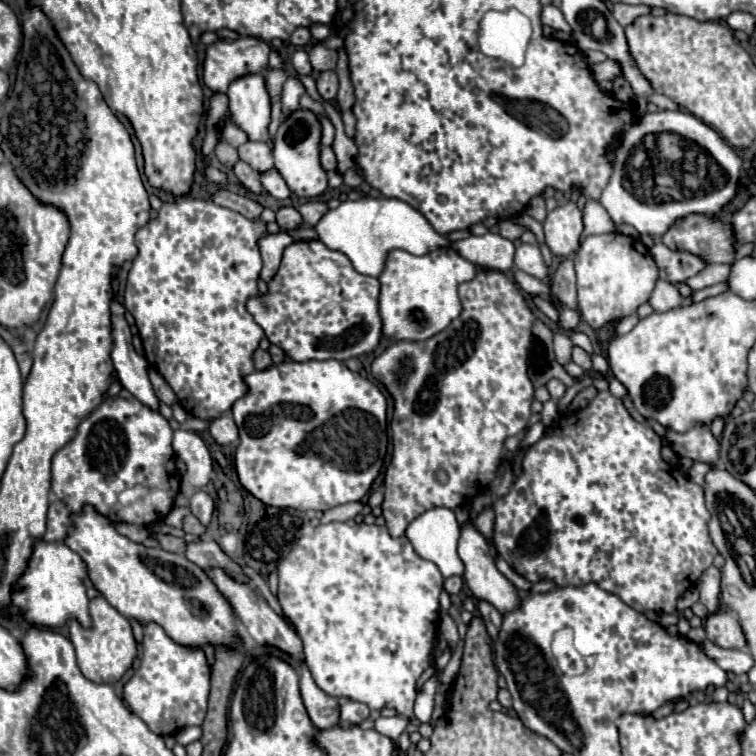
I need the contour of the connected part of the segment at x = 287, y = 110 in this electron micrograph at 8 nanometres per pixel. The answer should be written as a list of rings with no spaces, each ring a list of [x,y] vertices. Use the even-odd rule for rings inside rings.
[[[296,74],[288,76],[286,84],[284,84],[284,90],[282,90],[282,114],[288,116],[292,114],[294,110],[298,110],[298,100],[300,96],[306,92],[304,84],[298,80]]]

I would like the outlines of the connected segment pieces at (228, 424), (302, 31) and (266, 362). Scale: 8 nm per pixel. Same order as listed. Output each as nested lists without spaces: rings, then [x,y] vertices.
[[[220,416],[210,424],[210,434],[218,444],[232,444],[238,440],[238,428],[232,416]]]
[[[296,28],[294,30],[294,34],[292,34],[292,44],[294,46],[306,48],[310,42],[312,42],[312,36],[310,36],[310,30],[308,28]]]
[[[258,348],[258,350],[254,352],[254,356],[252,356],[252,362],[254,362],[256,370],[266,370],[266,368],[270,368],[270,366],[272,366],[270,354],[268,354],[266,350],[262,350],[262,348]]]

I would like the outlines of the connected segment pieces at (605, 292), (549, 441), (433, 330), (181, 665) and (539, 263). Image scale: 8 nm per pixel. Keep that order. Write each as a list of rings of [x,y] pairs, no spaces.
[[[618,232],[588,236],[580,244],[574,264],[578,276],[580,312],[594,330],[634,314],[640,304],[648,302],[658,280],[658,268],[648,246],[640,238]]]
[[[608,390],[598,392],[598,396],[586,408],[566,414],[558,422],[556,428],[548,430],[546,436],[542,436],[534,446],[530,446],[530,450],[526,452],[524,462],[522,462],[522,474],[516,478],[512,490],[504,498],[494,502],[494,514],[496,514],[494,544],[496,544],[498,552],[510,564],[510,568],[514,572],[518,572],[520,576],[524,576],[528,582],[552,580],[558,588],[584,586],[588,582],[594,582],[600,588],[604,588],[606,592],[618,596],[622,602],[626,602],[630,608],[634,608],[638,612],[654,610],[658,614],[672,614],[676,610],[678,598],[686,590],[696,586],[700,574],[712,564],[718,550],[714,550],[714,544],[710,542],[710,534],[708,534],[710,512],[704,504],[704,488],[690,482],[688,476],[678,466],[670,466],[668,462],[664,462],[660,450],[662,450],[662,440],[648,424],[636,422],[624,408],[622,400],[614,398]]]
[[[436,248],[424,256],[414,256],[404,250],[392,250],[386,260],[386,268],[380,274],[380,316],[384,324],[384,336],[390,340],[428,340],[442,332],[454,318],[460,316],[458,286],[476,276],[476,266],[466,262],[454,248]]]
[[[158,624],[144,626],[142,662],[124,686],[124,700],[154,734],[172,734],[186,726],[200,726],[206,716],[210,668],[202,650],[176,644]]]
[[[520,244],[516,248],[516,254],[514,254],[514,264],[516,264],[516,268],[524,270],[526,274],[530,274],[530,276],[542,280],[544,284],[548,284],[550,268],[544,264],[538,246],[534,246],[534,244]]]

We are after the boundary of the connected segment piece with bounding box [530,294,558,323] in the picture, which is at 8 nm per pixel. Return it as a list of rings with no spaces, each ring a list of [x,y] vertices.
[[[530,294],[530,300],[536,304],[536,308],[544,313],[550,320],[557,323],[558,322],[558,312],[557,310],[544,298],[540,298],[538,294]]]

